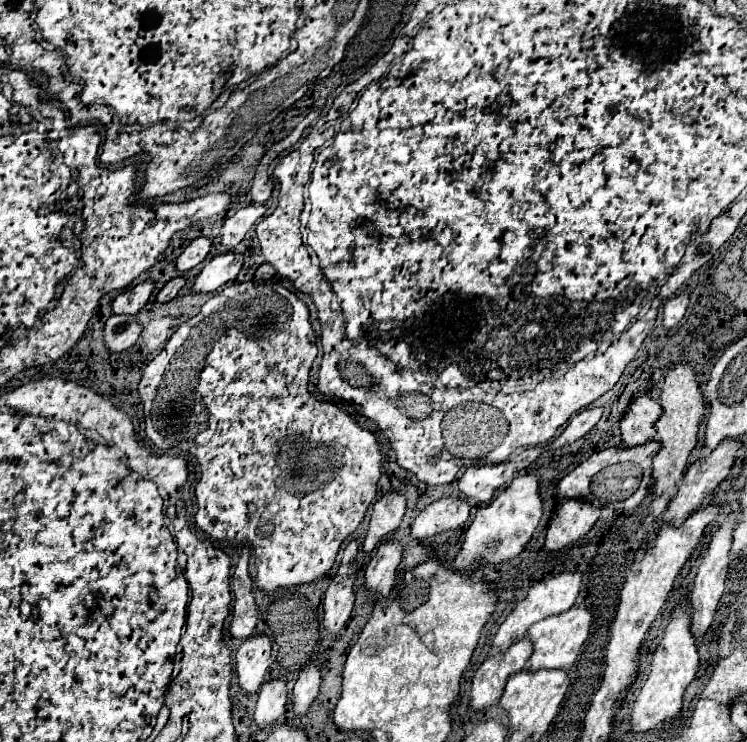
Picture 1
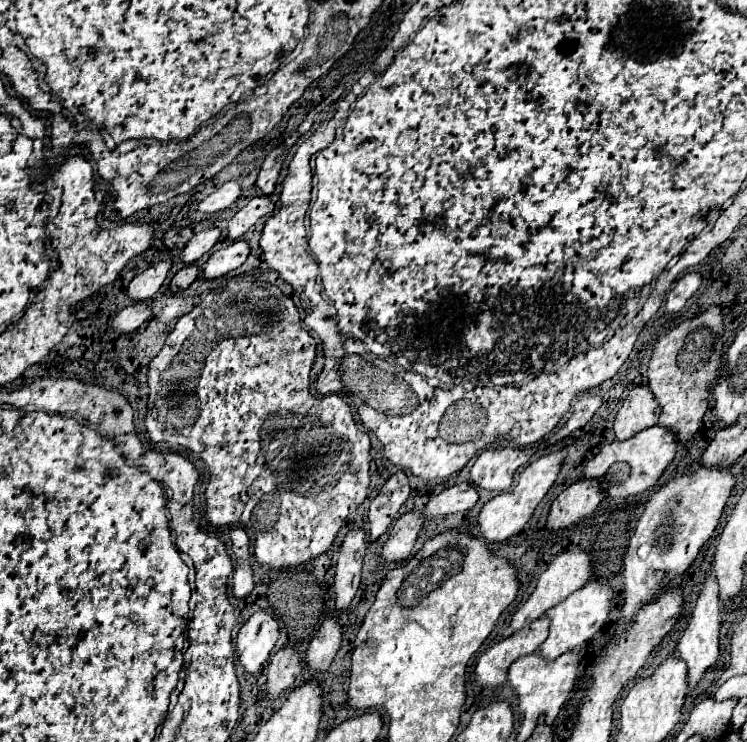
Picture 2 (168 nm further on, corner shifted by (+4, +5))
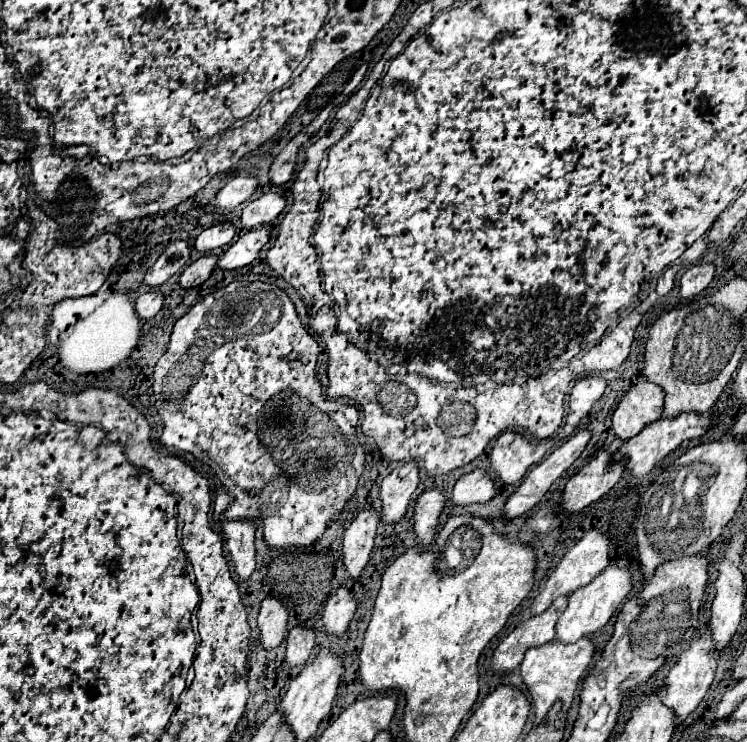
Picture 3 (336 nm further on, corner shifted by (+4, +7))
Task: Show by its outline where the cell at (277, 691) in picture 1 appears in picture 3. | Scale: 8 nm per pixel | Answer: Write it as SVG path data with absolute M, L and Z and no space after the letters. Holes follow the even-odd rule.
M306 627L290 629L286 637L286 665L302 667L314 649L314 631Z

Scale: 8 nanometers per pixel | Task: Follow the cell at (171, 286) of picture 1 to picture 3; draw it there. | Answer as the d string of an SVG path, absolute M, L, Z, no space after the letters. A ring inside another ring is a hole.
M204 255L204 257L196 259L192 265L188 265L182 271L182 275L180 275L180 287L190 289L190 287L196 287L196 285L202 285L210 277L212 269L216 267L216 261L218 261L216 255Z

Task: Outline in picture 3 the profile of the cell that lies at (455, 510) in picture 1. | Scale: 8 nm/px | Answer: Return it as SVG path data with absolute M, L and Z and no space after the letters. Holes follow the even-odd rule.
M476 469L472 473L462 475L456 481L450 501L454 505L472 505L472 503L486 503L494 495L496 495L496 487L490 475L482 469Z

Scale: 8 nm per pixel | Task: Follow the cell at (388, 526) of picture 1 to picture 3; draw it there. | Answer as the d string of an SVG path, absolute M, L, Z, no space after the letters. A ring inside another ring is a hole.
M414 461L396 467L382 481L382 487L380 487L380 499L382 499L380 521L396 523L404 517L406 507L410 503L410 497L418 487L418 481L420 481L418 465Z

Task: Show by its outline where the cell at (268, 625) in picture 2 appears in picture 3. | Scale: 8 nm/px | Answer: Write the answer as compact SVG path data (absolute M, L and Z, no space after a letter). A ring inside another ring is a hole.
M266 597L258 613L258 629L260 629L258 641L262 649L270 651L282 643L282 639L286 637L286 623L288 623L286 607L278 599Z

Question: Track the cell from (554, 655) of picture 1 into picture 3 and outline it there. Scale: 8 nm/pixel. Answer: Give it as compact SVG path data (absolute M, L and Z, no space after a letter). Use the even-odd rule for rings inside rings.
M606 567L594 581L584 585L582 589L576 589L576 593L570 595L566 611L560 615L556 623L556 639L562 643L576 643L582 637L590 637L596 631L600 631L610 617L616 613L620 603L630 593L630 571L624 567Z

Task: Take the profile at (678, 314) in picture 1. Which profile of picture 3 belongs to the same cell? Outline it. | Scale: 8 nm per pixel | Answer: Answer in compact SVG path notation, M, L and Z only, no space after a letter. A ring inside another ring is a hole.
M710 263L708 265L688 267L684 271L684 275L680 277L680 293L678 293L678 297L680 299L692 299L698 293L702 293L710 285L710 281L714 277L714 271L716 269Z

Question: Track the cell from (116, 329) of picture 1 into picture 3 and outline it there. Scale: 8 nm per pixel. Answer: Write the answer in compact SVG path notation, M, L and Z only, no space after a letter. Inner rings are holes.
M148 291L136 299L136 313L142 321L148 321L162 309L162 305L164 305L164 295L158 291Z

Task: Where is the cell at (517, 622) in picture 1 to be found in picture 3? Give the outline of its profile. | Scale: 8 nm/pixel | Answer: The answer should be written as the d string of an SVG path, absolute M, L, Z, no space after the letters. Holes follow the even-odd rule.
M588 531L588 533L584 533L584 537L560 559L558 567L556 567L556 569L552 571L552 575L548 577L546 587L544 587L542 593L534 599L534 603L532 603L532 607L530 607L532 615L538 615L538 613L546 611L546 609L552 605L554 599L558 599L558 597L562 597L562 595L570 595L570 593L574 593L576 589L588 585L588 583L608 565L608 561L610 561L610 555L608 555L608 539L606 539L606 535L602 535L600 531Z

